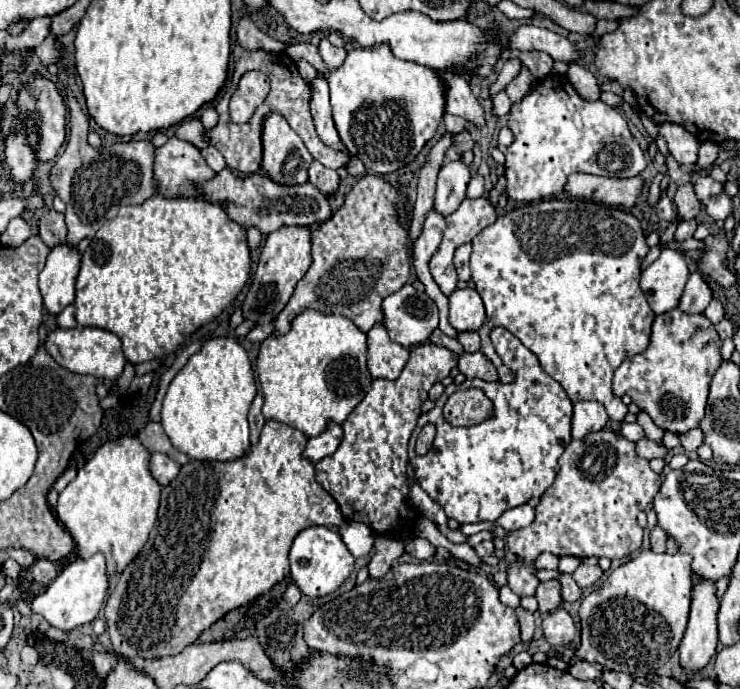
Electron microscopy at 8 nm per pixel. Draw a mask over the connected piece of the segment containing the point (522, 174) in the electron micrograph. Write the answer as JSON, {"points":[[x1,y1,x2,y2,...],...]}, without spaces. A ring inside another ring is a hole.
{"points":[[553,75,541,81,541,89,533,89,523,97,521,103,511,105,509,113,509,129,515,133,515,141,507,147,505,161,505,179,507,179,507,195,515,201,543,201,563,193,563,185,567,175,571,173,591,173,603,177,635,177,645,171,647,161,633,139,627,121,623,115,609,107,603,101,585,101,577,95,573,85,565,75]]}

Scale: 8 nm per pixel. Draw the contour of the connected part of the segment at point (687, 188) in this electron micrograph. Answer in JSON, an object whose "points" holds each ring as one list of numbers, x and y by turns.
{"points":[[691,183,679,185,673,203,675,203,677,213,679,213,681,219,695,219,701,213,701,203,699,203,699,199,697,199]]}

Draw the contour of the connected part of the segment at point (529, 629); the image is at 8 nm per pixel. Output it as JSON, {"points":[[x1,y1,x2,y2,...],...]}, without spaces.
{"points":[[517,609,517,619,519,619,519,625,521,625,521,641,527,643,533,639,533,629,535,629,535,619,533,619,533,613,527,613,525,609]]}

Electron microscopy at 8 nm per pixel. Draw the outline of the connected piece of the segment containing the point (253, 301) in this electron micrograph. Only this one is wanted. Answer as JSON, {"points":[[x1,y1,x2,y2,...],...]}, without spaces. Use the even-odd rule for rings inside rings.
{"points":[[283,227,275,233,271,233,261,251,255,279,241,305,243,319,255,321,255,325,265,325,265,323,273,321,287,305,289,297,295,291,297,281,307,273,309,267,311,267,311,231,309,231,309,227]]}

